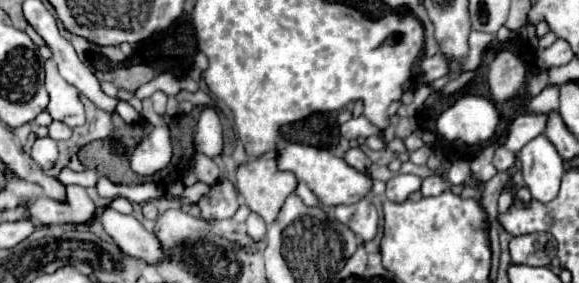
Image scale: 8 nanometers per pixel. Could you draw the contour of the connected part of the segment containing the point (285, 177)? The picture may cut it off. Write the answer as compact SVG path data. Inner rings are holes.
M259 158L237 170L237 190L251 212L257 212L267 224L275 220L285 198L297 188L291 172L281 172L277 160Z

